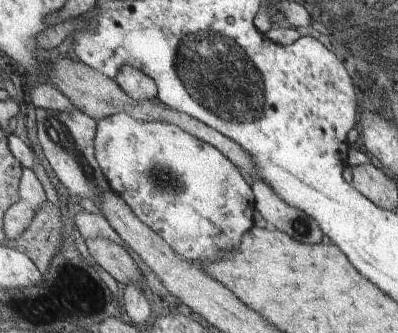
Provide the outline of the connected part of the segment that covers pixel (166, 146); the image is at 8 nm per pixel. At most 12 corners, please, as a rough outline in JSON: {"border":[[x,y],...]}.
{"border":[[98,121],[110,189],[188,261],[223,258],[254,191],[214,145]]}

